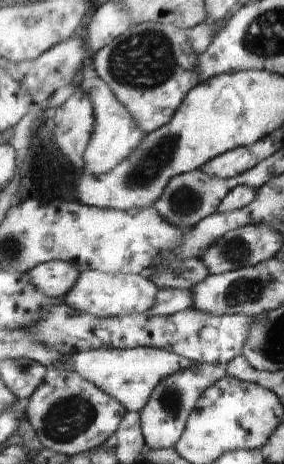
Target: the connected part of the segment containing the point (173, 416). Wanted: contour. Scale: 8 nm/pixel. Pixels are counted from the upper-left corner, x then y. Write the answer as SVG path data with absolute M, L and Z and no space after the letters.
M197 364L183 372L172 374L161 380L151 395L146 407L140 412L142 434L149 448L173 448L183 433L187 418L203 391L211 388L220 379L227 376L223 364Z

